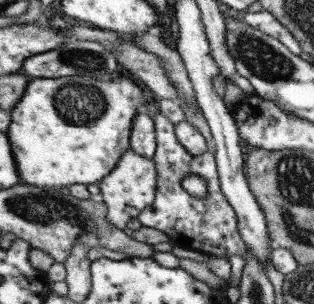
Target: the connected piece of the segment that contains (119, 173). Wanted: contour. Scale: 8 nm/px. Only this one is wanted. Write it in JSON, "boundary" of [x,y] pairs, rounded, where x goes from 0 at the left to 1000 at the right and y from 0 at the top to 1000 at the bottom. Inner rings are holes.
{"boundary":[[[398,493],[366,549],[303,605],[318,625],[312,648],[341,681],[341,730],[389,757],[408,724],[430,720],[455,684],[475,681],[487,664],[494,595],[500,595],[500,559],[487,526],[455,520],[424,493]]]}

